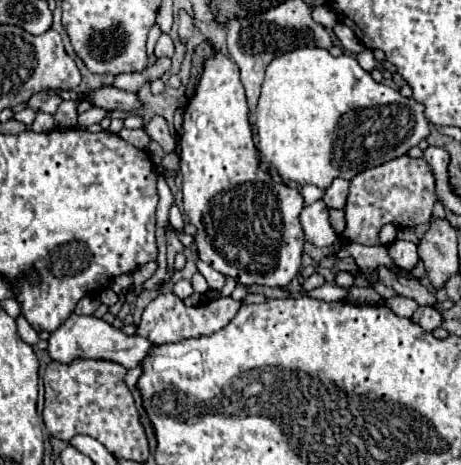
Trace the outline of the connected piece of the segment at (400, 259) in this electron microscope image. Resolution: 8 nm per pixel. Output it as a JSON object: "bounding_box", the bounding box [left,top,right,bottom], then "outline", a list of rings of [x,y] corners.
{"bounding_box":[386,240,418,270],"outline":[[[396,240],[392,244],[386,246],[390,258],[394,260],[396,266],[404,268],[404,270],[412,270],[418,262],[418,254],[416,254],[416,244],[412,242],[404,242],[404,240]]]}

